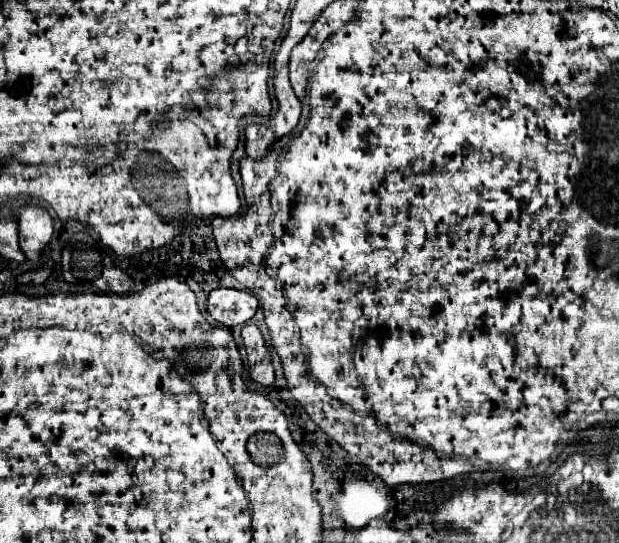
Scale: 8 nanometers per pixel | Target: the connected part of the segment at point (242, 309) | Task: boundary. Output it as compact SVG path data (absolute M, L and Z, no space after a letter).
M215 288L207 298L207 310L219 324L233 328L253 318L257 298L249 292L233 288Z

